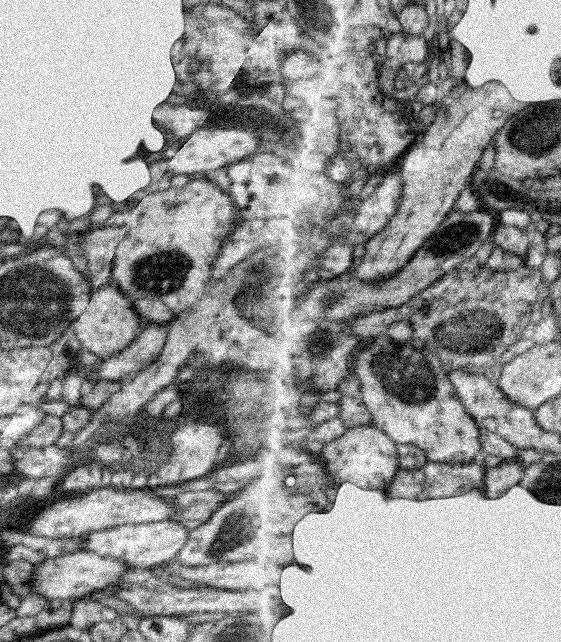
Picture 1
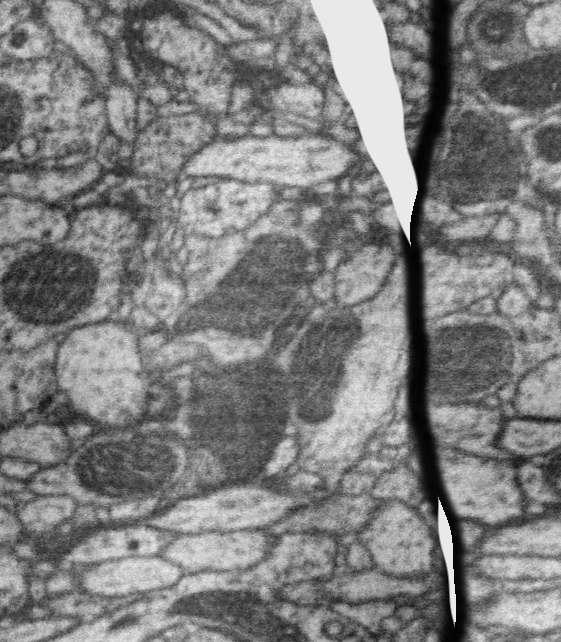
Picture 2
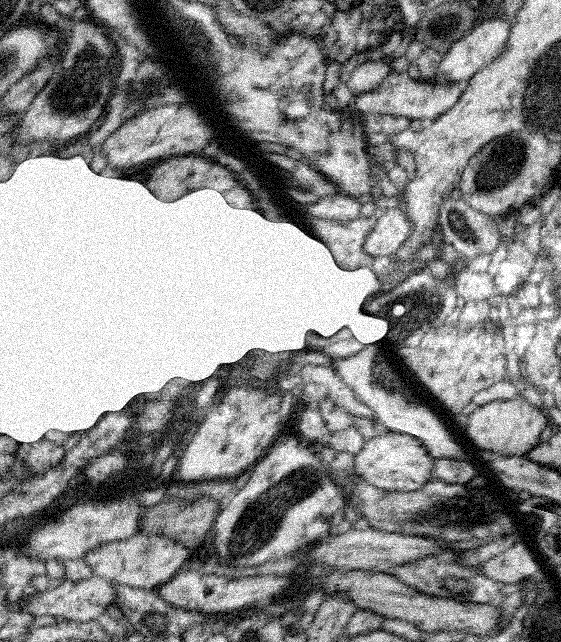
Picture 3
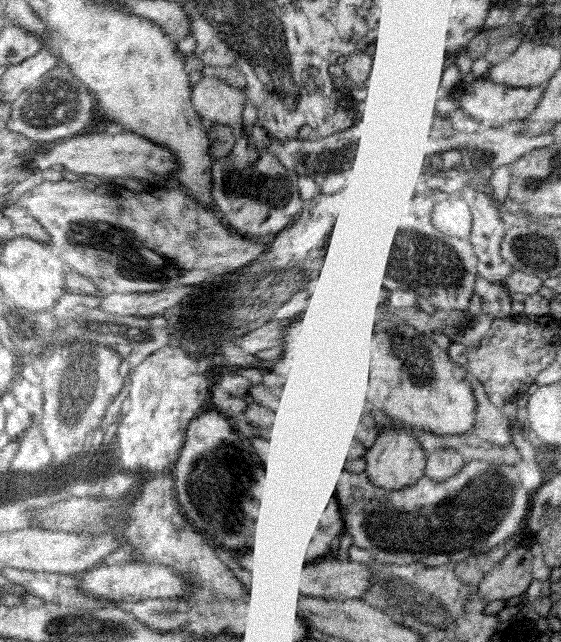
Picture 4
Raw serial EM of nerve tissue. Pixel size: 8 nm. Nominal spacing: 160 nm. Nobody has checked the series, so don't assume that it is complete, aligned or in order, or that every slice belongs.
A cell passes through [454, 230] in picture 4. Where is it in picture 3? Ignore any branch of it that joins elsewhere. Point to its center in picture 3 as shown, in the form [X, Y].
[393, 229]

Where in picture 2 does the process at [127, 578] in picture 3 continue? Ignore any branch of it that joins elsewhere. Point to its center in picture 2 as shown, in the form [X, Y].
[205, 551]

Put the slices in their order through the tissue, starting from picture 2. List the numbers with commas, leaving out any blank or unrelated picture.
2, 1, 3, 4

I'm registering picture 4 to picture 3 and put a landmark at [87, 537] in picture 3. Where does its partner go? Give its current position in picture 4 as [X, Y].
[14, 531]

